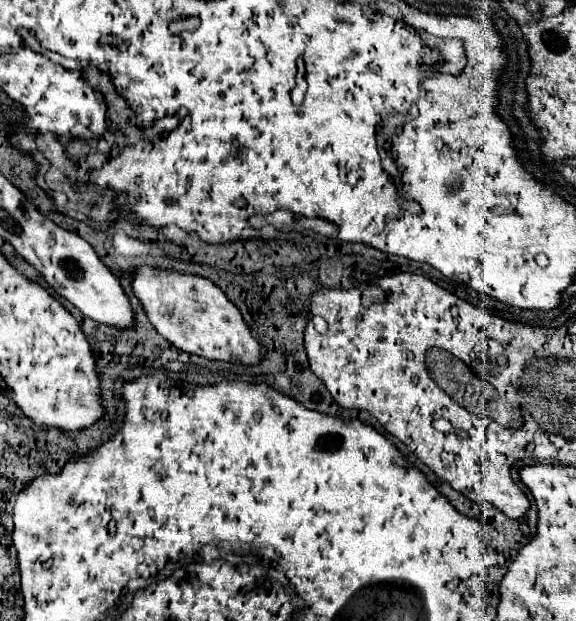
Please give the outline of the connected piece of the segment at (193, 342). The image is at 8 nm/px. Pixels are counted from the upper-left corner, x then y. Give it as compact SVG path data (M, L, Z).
M152 266L136 268L130 278L134 296L142 302L148 320L176 348L208 360L234 360L242 364L256 364L262 358L260 344L252 338L240 310L212 280Z

